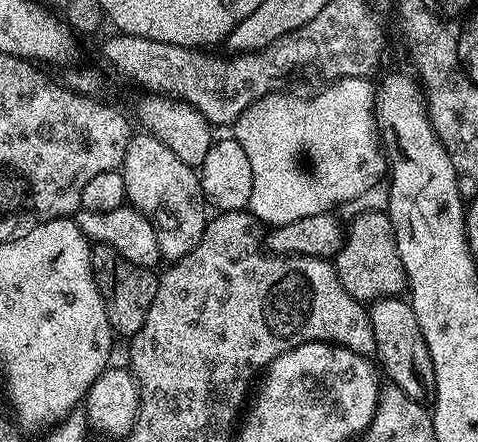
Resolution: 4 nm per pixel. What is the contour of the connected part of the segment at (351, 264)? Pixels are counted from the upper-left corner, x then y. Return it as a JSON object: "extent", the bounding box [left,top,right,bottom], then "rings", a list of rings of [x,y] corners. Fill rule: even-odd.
{"extent":[334,212,408,303],"rings":[[[387,212],[359,214],[350,221],[347,238],[334,258],[336,274],[356,301],[371,303],[382,297],[400,297],[408,289],[406,267],[398,255],[396,232]],[[403,291],[403,292],[402,292]]]}

